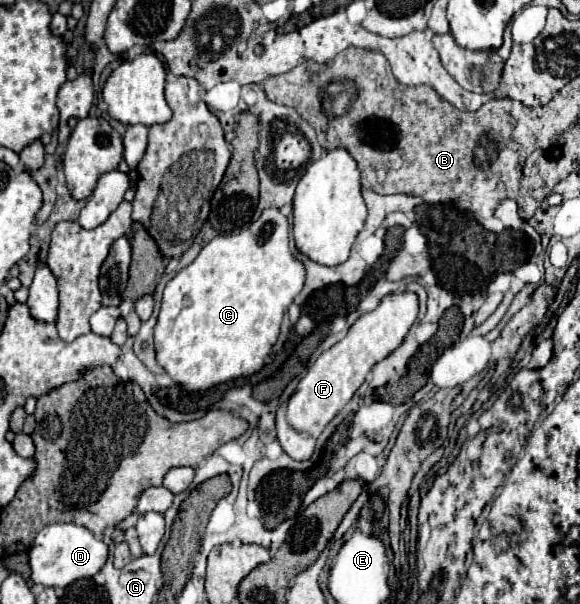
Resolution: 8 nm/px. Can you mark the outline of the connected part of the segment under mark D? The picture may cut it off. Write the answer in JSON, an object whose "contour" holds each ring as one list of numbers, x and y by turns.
{"contour":[[56,523,56,525,46,525,36,535,28,557,34,583,40,583,44,587,68,587,76,579,94,577,108,559,108,547,102,539,92,535,82,525]]}

